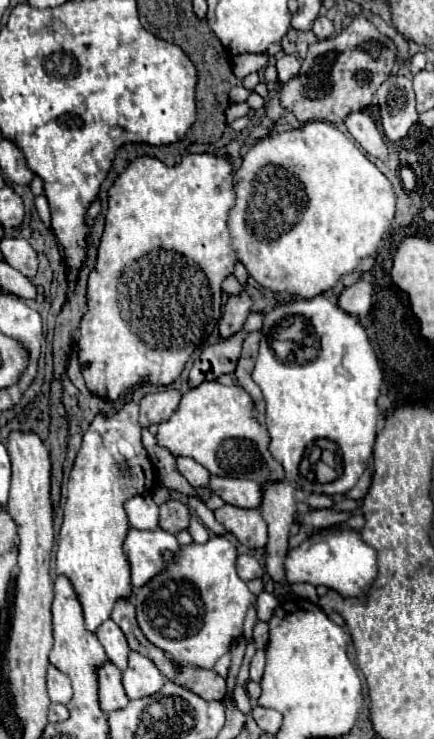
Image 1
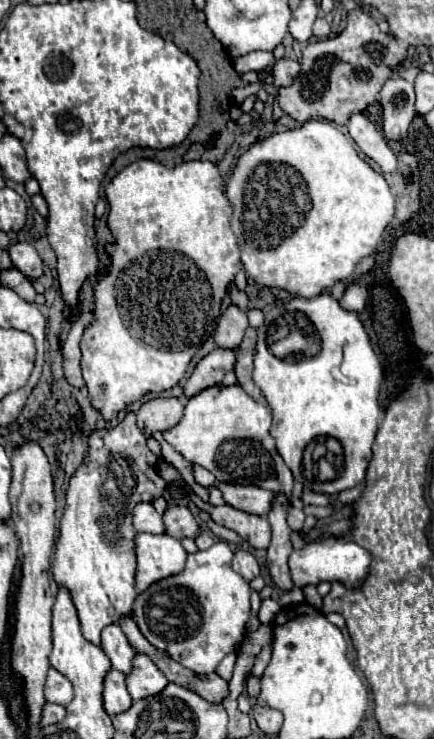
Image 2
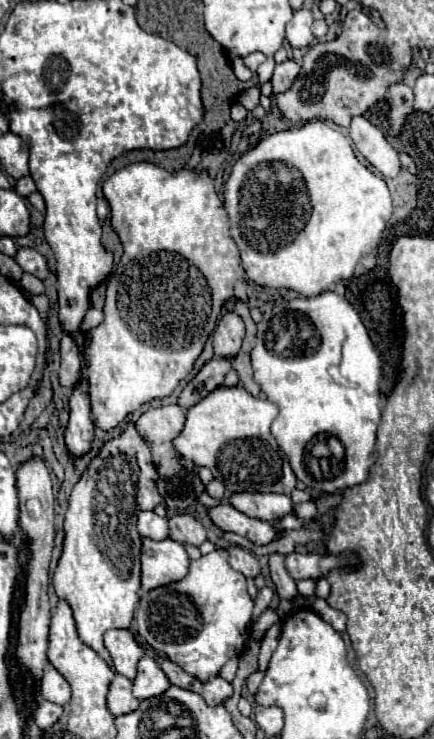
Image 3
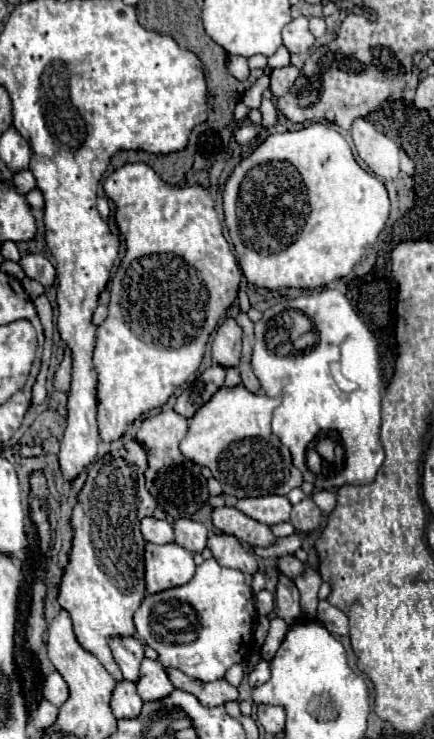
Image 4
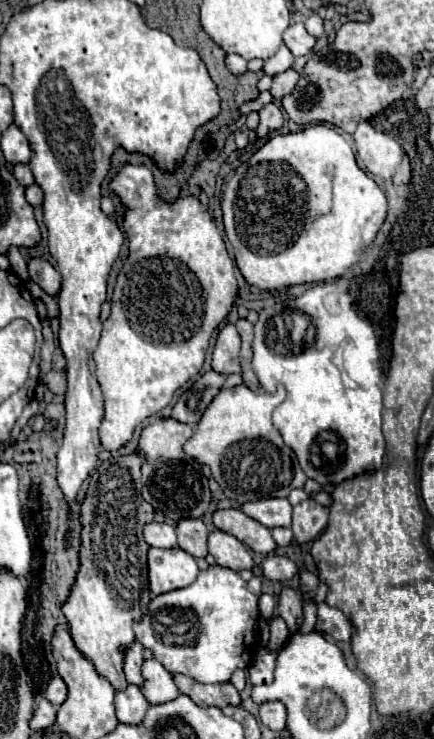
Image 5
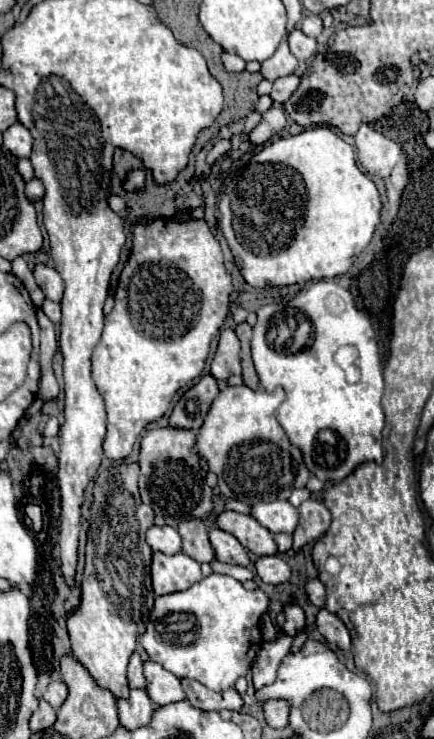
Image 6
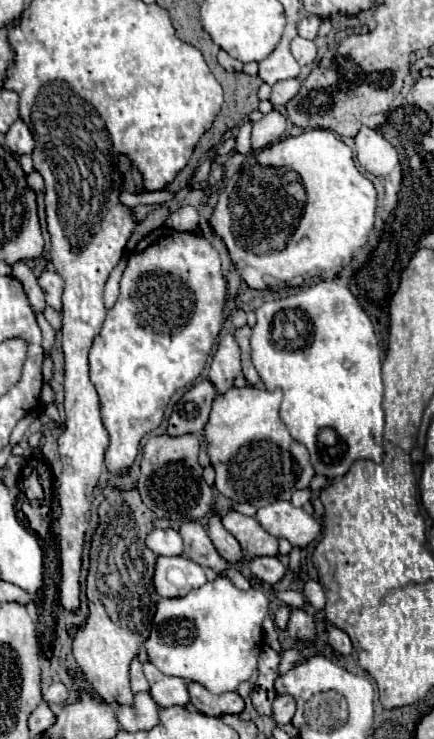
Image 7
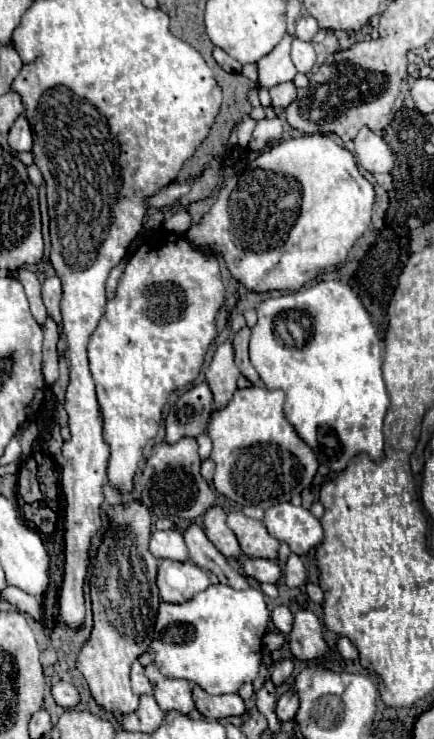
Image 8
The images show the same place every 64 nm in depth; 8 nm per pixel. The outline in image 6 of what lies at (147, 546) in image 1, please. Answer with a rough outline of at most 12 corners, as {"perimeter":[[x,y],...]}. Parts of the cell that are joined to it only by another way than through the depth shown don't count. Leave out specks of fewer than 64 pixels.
{"perimeter":[[152,554],[156,596],[188,590],[200,564],[178,554]]}

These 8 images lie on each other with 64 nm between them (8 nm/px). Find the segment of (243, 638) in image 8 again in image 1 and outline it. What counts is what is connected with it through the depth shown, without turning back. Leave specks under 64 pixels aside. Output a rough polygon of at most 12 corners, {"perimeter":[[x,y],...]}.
{"perimeter":[[230,536],[180,546],[132,596],[144,636],[212,670],[256,596]]}

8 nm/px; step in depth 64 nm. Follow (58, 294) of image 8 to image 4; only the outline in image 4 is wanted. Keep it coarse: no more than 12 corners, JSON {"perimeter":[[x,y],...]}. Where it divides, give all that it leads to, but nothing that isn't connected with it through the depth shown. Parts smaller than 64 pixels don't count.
{"perimeter":[[42,254],[22,256],[26,276],[46,288],[56,280],[54,266]]}

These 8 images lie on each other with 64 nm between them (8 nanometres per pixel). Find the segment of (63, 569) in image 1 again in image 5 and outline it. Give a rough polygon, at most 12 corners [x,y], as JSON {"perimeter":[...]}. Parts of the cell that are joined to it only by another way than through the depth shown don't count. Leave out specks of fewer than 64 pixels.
{"perimeter":[[142,456],[100,462],[62,604],[76,648],[120,690],[150,602]]}

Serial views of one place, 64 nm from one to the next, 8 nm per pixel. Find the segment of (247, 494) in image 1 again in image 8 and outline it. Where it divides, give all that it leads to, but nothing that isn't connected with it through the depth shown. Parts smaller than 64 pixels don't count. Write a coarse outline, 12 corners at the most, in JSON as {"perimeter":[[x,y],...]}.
{"perimeter":[[290,502],[264,510],[262,522],[296,554],[324,536],[310,510]]}

